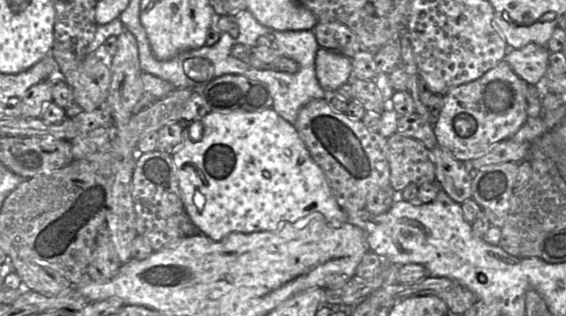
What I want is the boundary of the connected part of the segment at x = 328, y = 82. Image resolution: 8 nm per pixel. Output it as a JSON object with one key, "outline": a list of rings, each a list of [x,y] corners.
{"outline":[[[320,47],[315,57],[315,72],[322,89],[333,92],[349,81],[352,84],[352,59],[338,52]]]}

